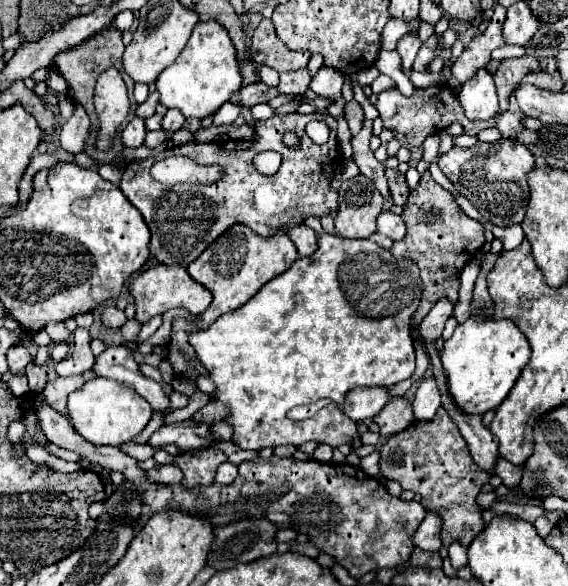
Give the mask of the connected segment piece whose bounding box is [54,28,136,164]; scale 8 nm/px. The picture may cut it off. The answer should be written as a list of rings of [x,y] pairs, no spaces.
[[[106,28],[106,30],[98,32],[98,36],[94,36],[94,38],[86,40],[86,42],[82,42],[80,46],[76,46],[76,48],[72,48],[72,50],[66,50],[66,52],[58,54],[58,56],[56,56],[56,60],[54,60],[56,68],[60,68],[60,74],[62,74],[62,76],[64,76],[64,80],[68,82],[68,92],[70,92],[72,96],[76,96],[76,104],[84,106],[84,110],[86,110],[86,114],[89,116],[91,126],[89,136],[86,139],[84,152],[90,156],[90,158],[96,160],[98,164],[108,164],[108,162],[114,162],[114,160],[118,158],[120,150],[124,148],[120,140],[120,134],[130,120],[136,116],[136,102],[134,102],[134,98],[132,98],[134,82],[132,82],[128,76],[124,76],[124,82],[126,82],[126,86],[128,86],[128,96],[130,96],[130,113],[121,124],[117,135],[114,137],[111,148],[108,151],[99,151],[96,149],[95,142],[99,129],[99,121],[93,105],[94,84],[96,84],[98,74],[100,74],[100,72],[104,72],[106,68],[116,68],[116,70],[120,70],[120,74],[124,74],[124,70],[122,70],[122,52],[124,52],[122,34],[120,34],[118,30],[114,30],[114,28]]]

